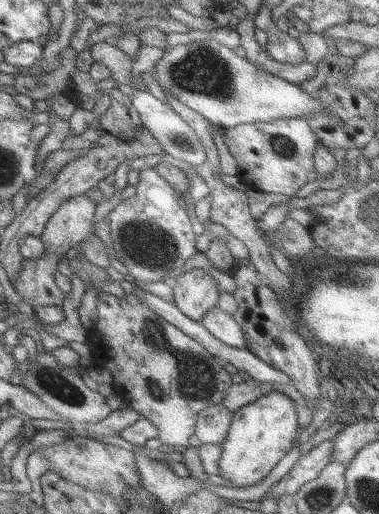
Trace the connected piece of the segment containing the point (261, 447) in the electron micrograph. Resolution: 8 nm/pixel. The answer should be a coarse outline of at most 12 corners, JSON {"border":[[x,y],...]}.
{"border":[[276,390],[231,412],[217,475],[260,483],[298,433]]}

